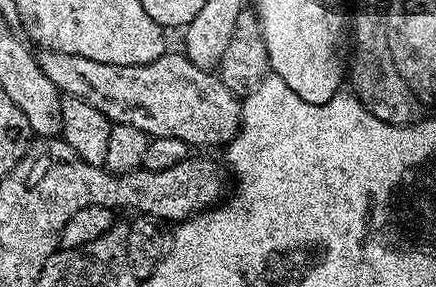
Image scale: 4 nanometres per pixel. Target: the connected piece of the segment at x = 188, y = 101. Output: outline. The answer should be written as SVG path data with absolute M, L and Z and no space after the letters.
M44 49L38 55L41 64L41 72L53 80L53 84L60 95L85 100L101 112L101 116L108 118L112 124L120 126L129 124L133 128L141 128L151 138L161 136L173 136L177 140L185 140L189 148L195 146L219 146L226 147L228 142L235 139L235 133L239 131L239 123L244 121L245 110L241 105L241 99L220 80L218 73L197 68L196 64L187 59L183 52L168 52L162 54L157 60L149 64L101 64L101 60L89 60L89 56L77 56L66 54L56 50Z

